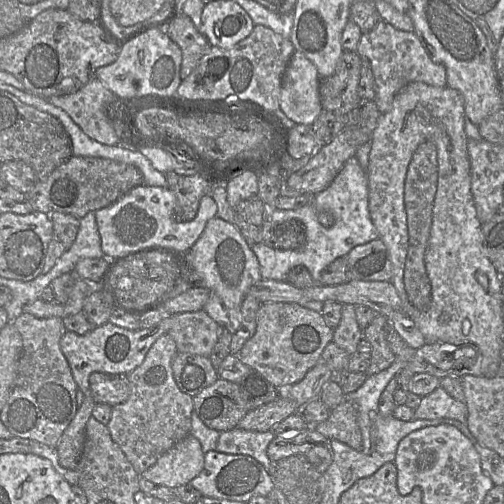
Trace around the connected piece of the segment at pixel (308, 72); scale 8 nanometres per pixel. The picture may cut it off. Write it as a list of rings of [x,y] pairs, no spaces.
[[[295,50],[282,78],[280,109],[296,124],[312,125],[320,115],[320,79],[316,66]]]

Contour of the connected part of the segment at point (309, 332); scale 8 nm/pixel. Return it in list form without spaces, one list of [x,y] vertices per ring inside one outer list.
[[[264,302],[256,314],[256,330],[242,346],[238,358],[277,389],[284,391],[302,380],[319,362],[333,336],[334,329],[327,325],[320,312],[298,303]]]

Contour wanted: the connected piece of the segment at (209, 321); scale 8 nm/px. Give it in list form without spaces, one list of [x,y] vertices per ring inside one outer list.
[[[203,309],[170,316],[167,333],[172,337],[179,353],[209,357],[219,335],[219,324]]]

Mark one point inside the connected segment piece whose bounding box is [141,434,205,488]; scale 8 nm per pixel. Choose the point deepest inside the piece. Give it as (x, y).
(178, 466)

